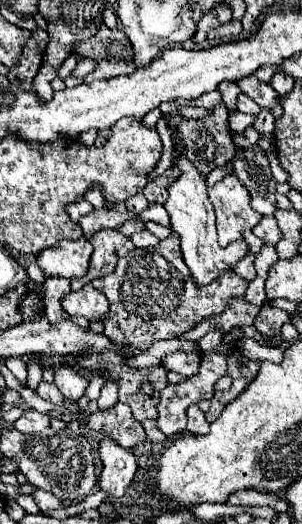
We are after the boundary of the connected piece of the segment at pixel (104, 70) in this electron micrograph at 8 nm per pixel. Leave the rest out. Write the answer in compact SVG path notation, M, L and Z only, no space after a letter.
M106 24L98 32L74 48L74 53L96 62L96 68L84 78L86 84L92 80L106 80L136 70L134 50L122 30L110 30Z

